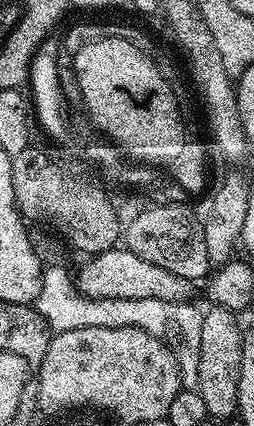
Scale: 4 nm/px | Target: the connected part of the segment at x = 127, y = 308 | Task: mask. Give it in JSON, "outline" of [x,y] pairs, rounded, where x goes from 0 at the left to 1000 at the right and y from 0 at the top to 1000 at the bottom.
{"outline":[[[236,624],[236,667],[244,695],[228,700],[236,718],[142,723],[150,739],[181,754],[201,777],[295,775],[299,770],[370,770],[406,756],[441,770],[543,765],[598,789],[638,796],[673,817],[701,812],[701,859],[717,866],[717,904],[736,915],[776,915],[776,854],[787,826],[787,779],[799,730],[748,718],[744,707],[705,704],[488,704],[484,700],[354,700],[323,688],[260,624]]]}

